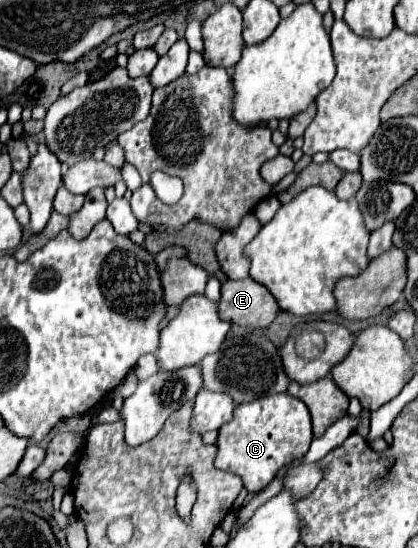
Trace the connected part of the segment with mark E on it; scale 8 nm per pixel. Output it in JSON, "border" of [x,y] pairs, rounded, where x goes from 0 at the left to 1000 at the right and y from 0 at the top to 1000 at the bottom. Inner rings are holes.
{"border":[[[603,507],[541,511],[531,518],[526,573],[536,584],[598,599],[636,599],[665,569],[670,562],[641,526]]]}

